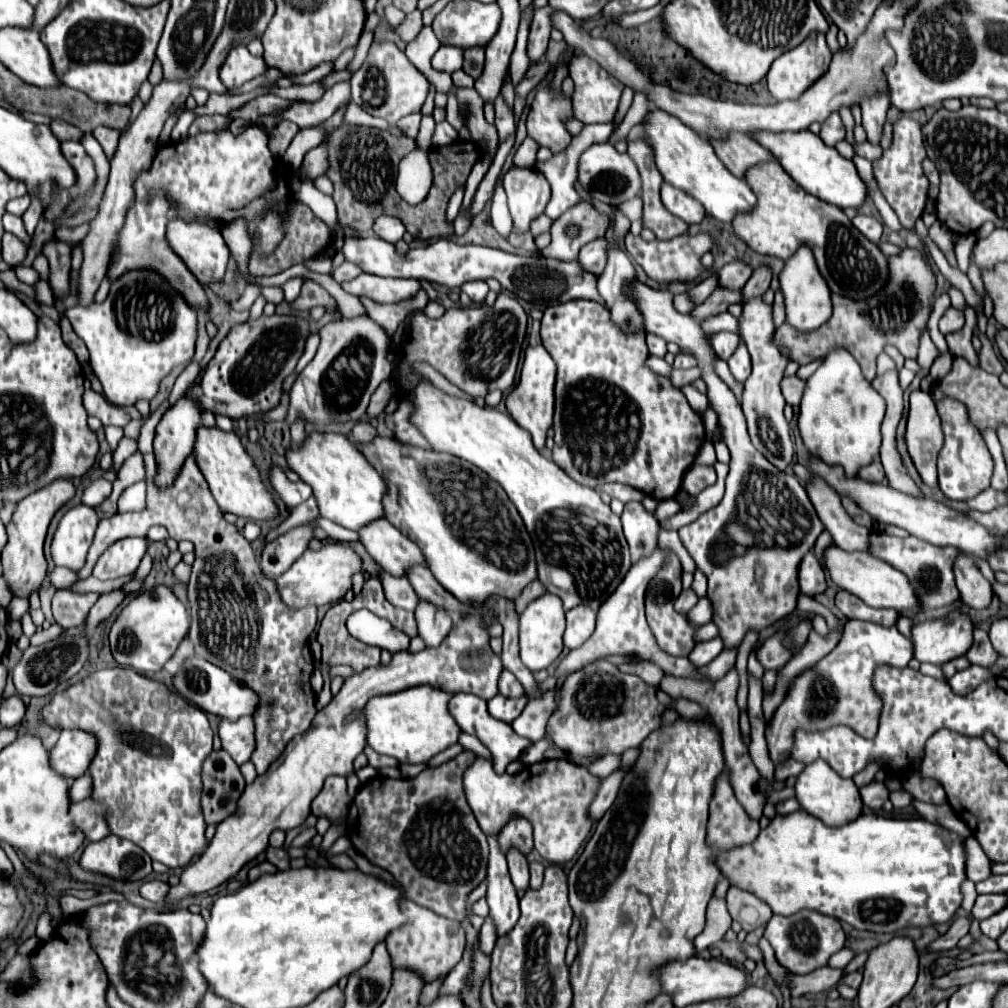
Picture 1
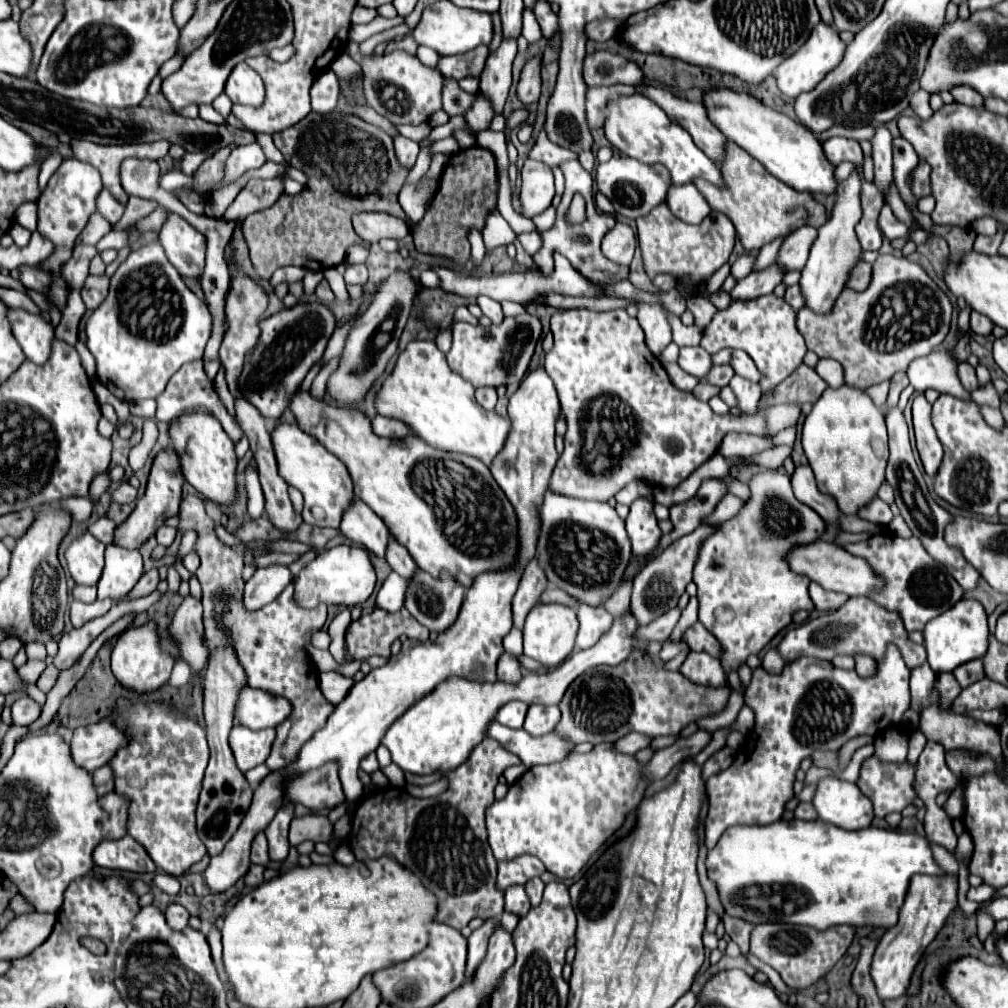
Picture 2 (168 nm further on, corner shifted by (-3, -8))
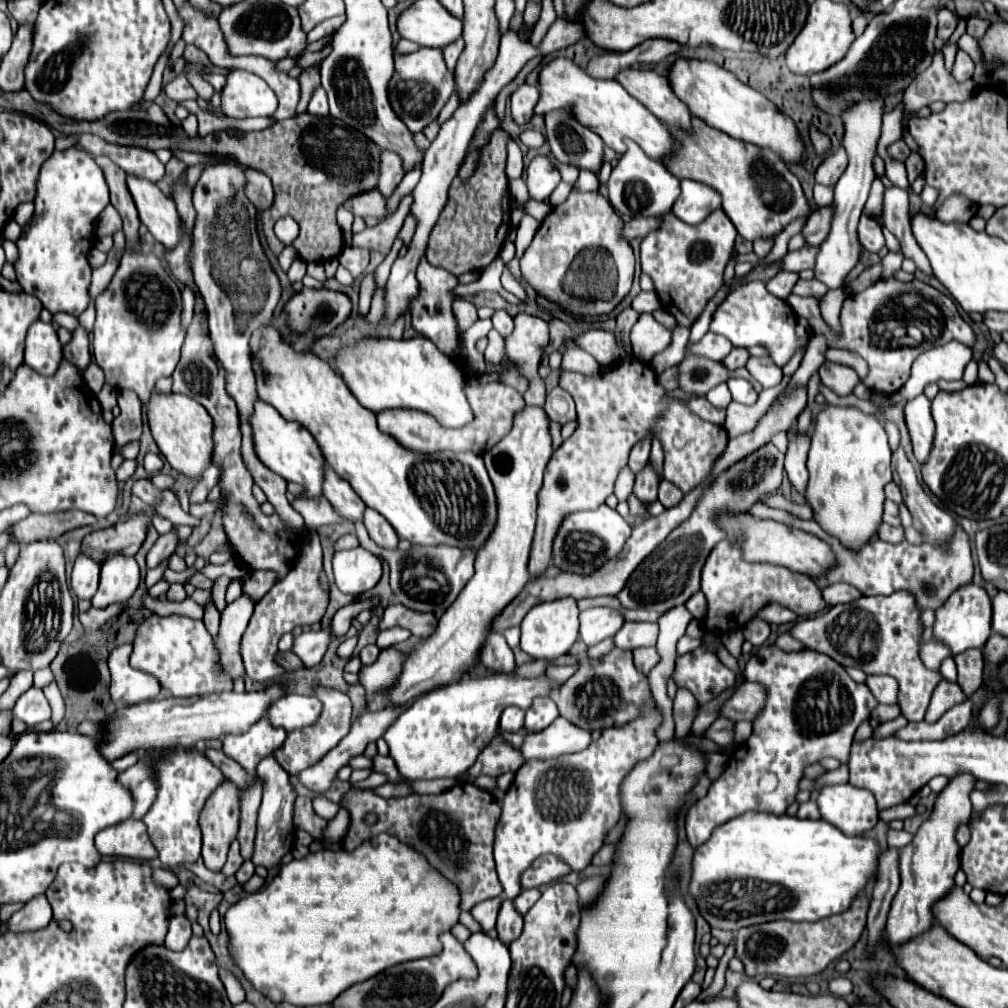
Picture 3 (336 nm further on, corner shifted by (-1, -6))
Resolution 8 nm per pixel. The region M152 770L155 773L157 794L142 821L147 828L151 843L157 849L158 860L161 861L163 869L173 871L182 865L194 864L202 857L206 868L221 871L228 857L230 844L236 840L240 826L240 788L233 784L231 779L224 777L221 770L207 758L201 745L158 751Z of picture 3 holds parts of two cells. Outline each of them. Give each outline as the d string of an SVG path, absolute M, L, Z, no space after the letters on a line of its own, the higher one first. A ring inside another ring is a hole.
M201 745L158 751L152 770L155 773L157 794L142 821L151 843L157 849L158 860L161 861L163 869L173 871L182 865L194 864L201 857L199 814L209 795L223 783L225 777L210 758L207 758Z
M223 779L223 783L216 787L213 794L209 795L209 799L201 809L199 814L199 826L202 835L202 860L206 868L221 871L228 857L230 844L236 840L236 836L240 826L241 806L239 797L240 788L231 782L231 779Z

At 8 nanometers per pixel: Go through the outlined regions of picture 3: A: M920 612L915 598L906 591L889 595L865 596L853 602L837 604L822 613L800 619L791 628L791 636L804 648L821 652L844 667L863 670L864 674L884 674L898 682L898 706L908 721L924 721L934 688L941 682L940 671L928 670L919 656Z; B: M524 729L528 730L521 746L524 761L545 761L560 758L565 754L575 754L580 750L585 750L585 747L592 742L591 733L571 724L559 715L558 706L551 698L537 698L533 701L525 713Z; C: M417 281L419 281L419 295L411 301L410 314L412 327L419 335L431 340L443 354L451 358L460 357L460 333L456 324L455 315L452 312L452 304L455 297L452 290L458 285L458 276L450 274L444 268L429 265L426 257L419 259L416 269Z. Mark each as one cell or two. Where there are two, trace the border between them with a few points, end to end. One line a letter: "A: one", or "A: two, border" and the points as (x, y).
A: one
B: two, border (559, 716), (543, 729), (528, 733)
C: one

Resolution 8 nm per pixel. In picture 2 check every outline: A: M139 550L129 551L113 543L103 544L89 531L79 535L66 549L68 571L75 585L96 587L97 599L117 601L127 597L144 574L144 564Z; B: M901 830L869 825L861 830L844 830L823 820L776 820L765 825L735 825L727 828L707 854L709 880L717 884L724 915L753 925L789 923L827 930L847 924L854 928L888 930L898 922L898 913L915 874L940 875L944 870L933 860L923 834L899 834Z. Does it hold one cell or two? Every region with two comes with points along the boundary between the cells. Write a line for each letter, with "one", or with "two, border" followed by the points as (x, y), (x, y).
A: two, border (106, 545), (103, 553), (103, 568), (96, 586)
B: one

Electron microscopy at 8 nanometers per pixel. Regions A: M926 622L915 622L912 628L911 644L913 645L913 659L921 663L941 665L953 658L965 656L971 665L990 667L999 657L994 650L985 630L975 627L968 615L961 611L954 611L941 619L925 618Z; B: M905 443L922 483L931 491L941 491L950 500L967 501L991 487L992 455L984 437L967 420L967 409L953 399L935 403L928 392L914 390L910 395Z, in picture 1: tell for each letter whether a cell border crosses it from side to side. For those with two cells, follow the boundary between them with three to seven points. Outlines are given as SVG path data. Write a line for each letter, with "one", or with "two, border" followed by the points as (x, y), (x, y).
A: two, border (975, 627), (972, 630), (972, 640), (965, 655)
B: two, border (936, 403), (935, 407), (944, 436), (943, 443), (936, 456), (938, 489)

